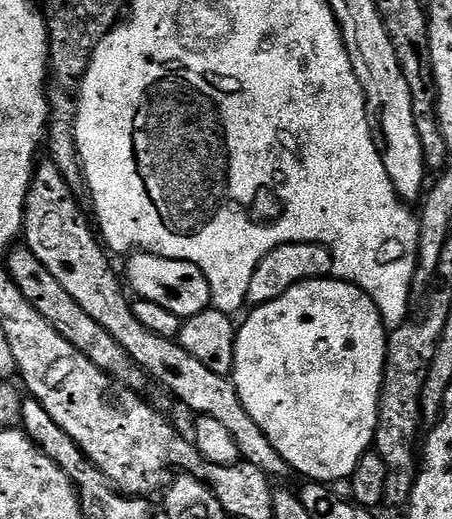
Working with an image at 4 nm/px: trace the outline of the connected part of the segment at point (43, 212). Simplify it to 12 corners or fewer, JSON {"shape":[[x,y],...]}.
{"shape":[[53,161],[26,199],[25,246],[64,293],[271,477],[289,464],[233,380],[134,315],[107,248]]}

